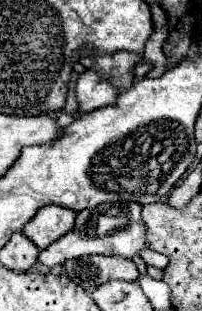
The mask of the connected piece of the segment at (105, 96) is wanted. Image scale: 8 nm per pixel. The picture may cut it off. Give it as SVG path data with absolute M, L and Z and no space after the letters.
M84 71L74 87L74 95L78 101L78 111L90 113L104 105L112 105L116 101L118 89L112 83L104 83L96 71Z

